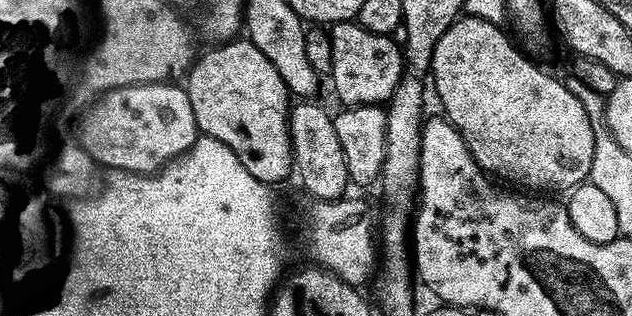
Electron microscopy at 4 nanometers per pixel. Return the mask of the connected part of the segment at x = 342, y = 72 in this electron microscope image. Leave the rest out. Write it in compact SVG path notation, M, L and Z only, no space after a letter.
M356 21L335 23L328 28L333 58L333 91L342 99L342 104L359 103L388 104L395 89L406 74L405 57L400 42L396 38L379 33L371 33Z

